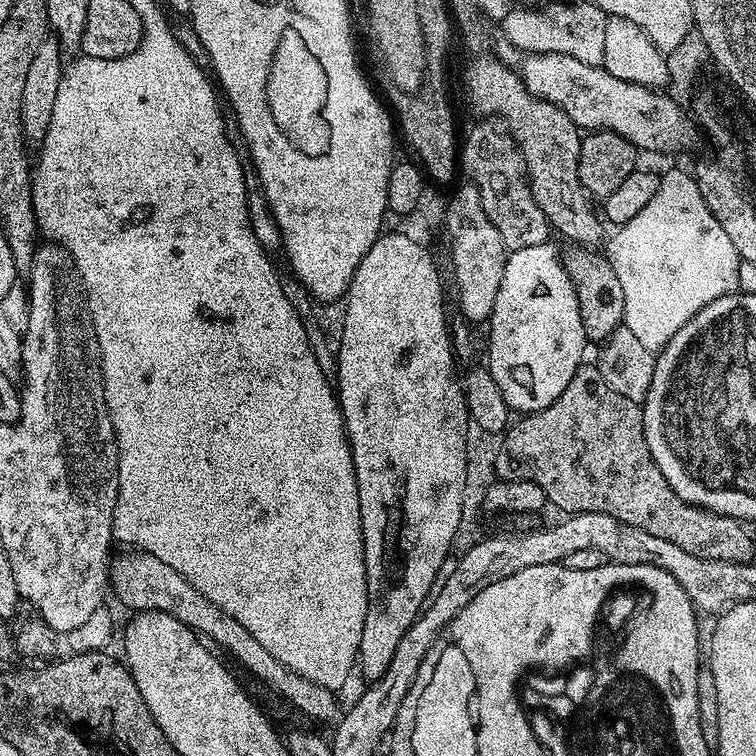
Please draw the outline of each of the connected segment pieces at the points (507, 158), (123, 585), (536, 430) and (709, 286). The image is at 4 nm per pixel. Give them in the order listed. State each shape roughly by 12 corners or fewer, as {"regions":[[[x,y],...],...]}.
{"regions":[[[501,121],[463,137],[458,160],[517,252],[549,243],[524,159]],[[152,552],[110,560],[110,592],[225,648],[304,716],[337,693],[282,666],[254,634]],[[595,363],[503,433],[495,479],[698,558],[753,559],[741,521],[670,490],[643,407]],[[680,168],[606,247],[654,354],[738,289],[741,258]]]}

